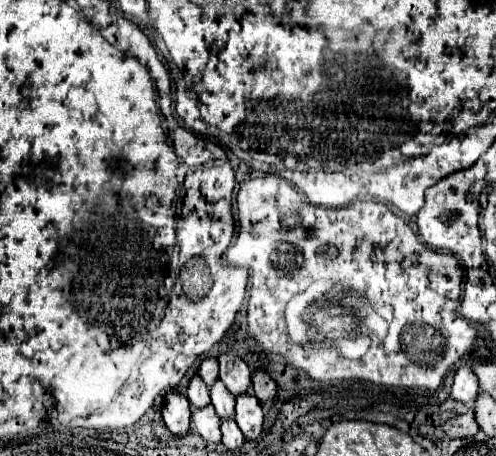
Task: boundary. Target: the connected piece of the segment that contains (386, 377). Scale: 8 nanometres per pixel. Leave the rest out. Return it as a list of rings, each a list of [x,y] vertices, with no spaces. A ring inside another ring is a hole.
[[[269,175],[269,177],[249,179],[241,185],[237,195],[237,209],[239,209],[239,237],[235,245],[229,247],[227,251],[227,263],[249,269],[251,291],[247,307],[247,323],[249,323],[247,331],[265,351],[283,357],[295,369],[305,371],[313,381],[336,384],[349,379],[359,379],[385,387],[422,389],[433,393],[441,387],[451,365],[455,365],[475,345],[473,343],[473,333],[477,339],[475,327],[457,313],[462,292],[463,267],[455,257],[447,257],[451,253],[439,253],[423,245],[417,233],[407,223],[403,223],[401,217],[393,215],[387,205],[379,201],[353,201],[347,207],[331,209],[329,213],[331,221],[323,221],[323,217],[327,217],[327,207],[319,207],[319,213],[311,217],[311,213],[307,213],[307,199],[303,197],[303,193],[299,193],[291,181],[279,175]],[[329,276],[362,276],[361,287],[354,287],[369,294],[370,301],[375,305],[375,311],[377,311],[377,301],[381,301],[381,297],[371,297],[371,295],[384,295],[384,307],[381,309],[383,309],[382,317],[387,319],[389,325],[388,333],[383,343],[379,343],[375,349],[371,347],[366,355],[357,360],[345,359],[341,352],[343,342],[355,339],[356,335],[323,337],[317,341],[315,337],[319,335],[311,333],[317,329],[317,321],[313,319],[313,315],[317,311],[317,305],[321,305],[316,303],[316,300],[325,300],[323,296],[331,291],[340,294],[353,288],[350,281],[332,281],[329,280]]]

